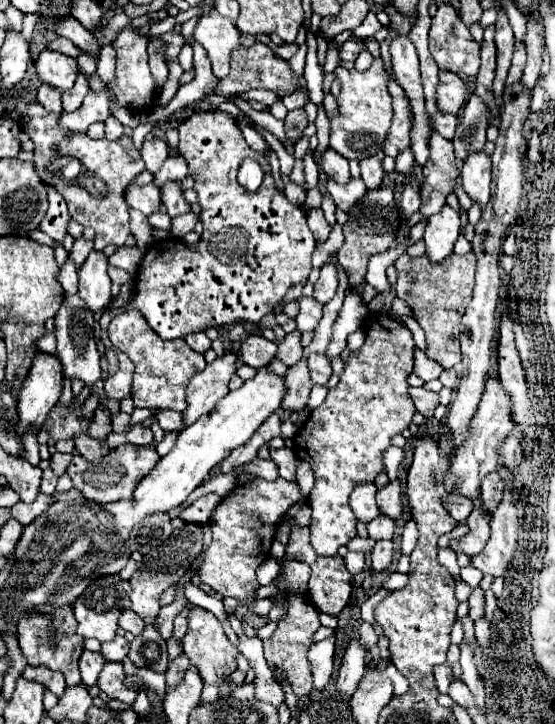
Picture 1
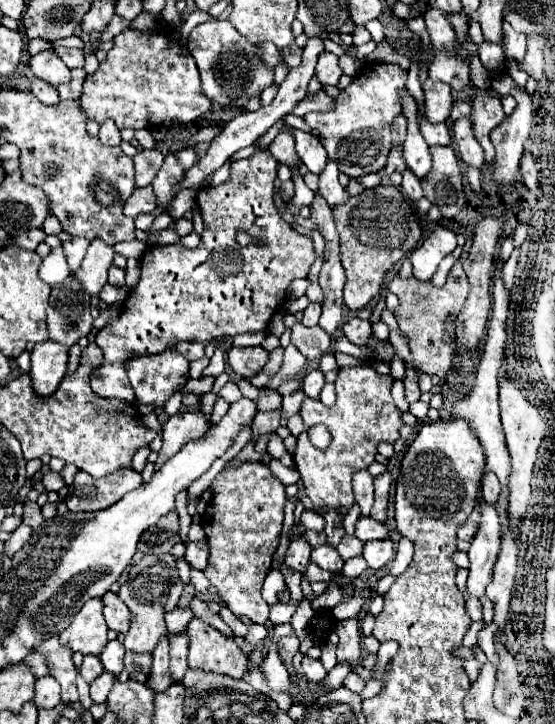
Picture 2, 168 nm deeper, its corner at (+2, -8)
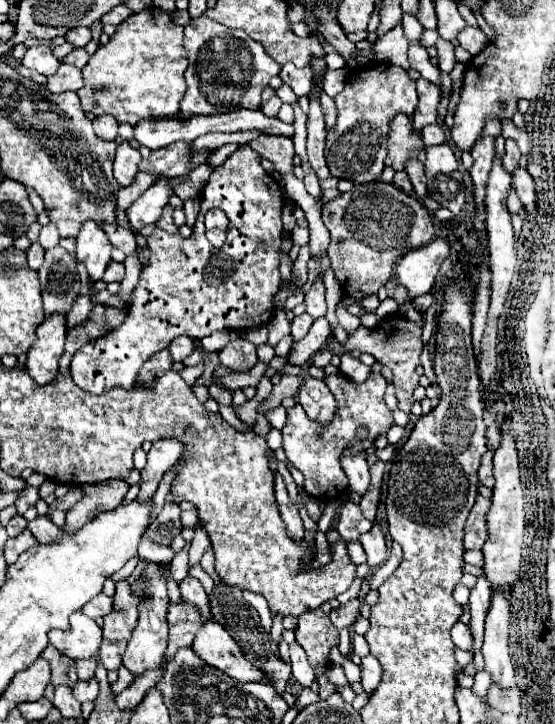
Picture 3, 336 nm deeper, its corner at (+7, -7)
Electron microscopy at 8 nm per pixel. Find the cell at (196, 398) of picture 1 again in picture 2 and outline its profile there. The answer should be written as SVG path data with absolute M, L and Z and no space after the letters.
M189 412L181 416L171 416L163 424L163 446L159 450L159 458L155 460L155 472L165 464L171 456L175 456L189 440L199 440L207 432L209 424L201 412Z

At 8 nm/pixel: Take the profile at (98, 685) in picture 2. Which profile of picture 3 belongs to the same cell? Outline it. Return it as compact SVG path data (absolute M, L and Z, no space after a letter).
M92 677L88 681L78 681L72 691L74 691L74 697L80 703L84 703L84 701L96 701L96 697L100 693L100 685L98 685L98 679Z

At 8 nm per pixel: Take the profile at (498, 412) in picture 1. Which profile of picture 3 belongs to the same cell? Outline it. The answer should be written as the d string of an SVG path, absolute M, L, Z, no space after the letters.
M482 573L476 581L476 585L470 591L470 631L474 635L474 651L478 651L482 647L482 633L484 633L484 619L490 607L490 597L492 597L492 583L486 579L486 575Z

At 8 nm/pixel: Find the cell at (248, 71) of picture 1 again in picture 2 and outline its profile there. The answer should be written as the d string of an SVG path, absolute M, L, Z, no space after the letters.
M319 90L313 98L301 100L301 102L295 106L293 114L305 116L307 112L327 112L327 110L333 110L333 104L335 104L335 98L329 96L325 90Z

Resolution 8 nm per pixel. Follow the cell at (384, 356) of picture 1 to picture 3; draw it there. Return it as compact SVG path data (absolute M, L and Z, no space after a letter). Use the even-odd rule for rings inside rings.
M334 373L334 375L324 377L324 383L330 387L332 395L338 401L338 411L334 419L328 425L320 425L306 415L300 403L296 403L292 409L288 409L288 421L282 429L282 435L284 435L282 447L286 451L286 457L304 475L304 491L310 497L320 499L320 501L336 499L344 495L348 489L348 477L346 473L342 473L342 465L340 465L342 453L344 451L350 451L350 453L366 451L376 441L378 435L388 433L388 429L394 425L392 411L388 411L384 405L384 391L388 383L380 373L372 373L364 383L354 383L342 373ZM360 425L366 425L370 431L370 439L364 443L356 441L356 435L354 435L354 431Z

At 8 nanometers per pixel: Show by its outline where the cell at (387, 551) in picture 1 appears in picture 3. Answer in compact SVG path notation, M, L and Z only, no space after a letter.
M374 525L368 533L364 533L360 537L360 543L368 555L368 567L374 569L378 565L382 565L388 559L388 547L384 541L384 533L378 525Z

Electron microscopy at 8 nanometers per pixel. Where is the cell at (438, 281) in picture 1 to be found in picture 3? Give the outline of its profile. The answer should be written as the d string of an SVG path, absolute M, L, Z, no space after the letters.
M394 313L386 317L380 327L370 329L370 327L360 327L356 333L348 335L348 341L344 345L346 349L360 349L362 353L370 353L378 359L378 363L384 363L392 369L394 373L394 387L396 387L396 397L400 401L400 409L404 413L410 413L410 407L414 403L412 391L418 387L418 365L420 365L420 353L422 353L422 325L410 321L402 313Z

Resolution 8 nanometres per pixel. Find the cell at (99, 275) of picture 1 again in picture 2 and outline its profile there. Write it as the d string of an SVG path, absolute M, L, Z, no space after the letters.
M91 240L79 270L75 272L77 280L83 282L91 296L97 296L99 290L107 284L107 270L113 264L113 254L113 246L105 244L103 240Z

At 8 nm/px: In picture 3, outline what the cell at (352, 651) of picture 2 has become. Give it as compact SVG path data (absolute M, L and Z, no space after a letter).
M354 599L354 601L342 605L340 609L332 609L332 615L330 617L332 617L332 625L338 631L342 631L342 629L352 627L354 621L358 619L358 615L360 615L360 601Z

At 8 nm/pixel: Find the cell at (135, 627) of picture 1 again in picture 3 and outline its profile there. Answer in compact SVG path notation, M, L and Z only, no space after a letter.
M106 593L96 595L96 599L88 601L88 603L82 607L84 615L88 615L88 617L92 617L92 619L104 619L106 615L112 613L112 609L114 609L112 597L108 597Z

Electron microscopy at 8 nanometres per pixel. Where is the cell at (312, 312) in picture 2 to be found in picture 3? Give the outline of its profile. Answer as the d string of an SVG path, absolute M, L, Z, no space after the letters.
M304 313L304 315L300 315L300 317L294 317L294 321L292 321L292 337L298 341L298 339L302 339L306 333L308 333L308 329L310 329L310 325L314 323L314 319L308 315L308 313Z

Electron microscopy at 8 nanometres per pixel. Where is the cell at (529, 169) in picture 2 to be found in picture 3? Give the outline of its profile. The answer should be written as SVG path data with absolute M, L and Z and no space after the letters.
M518 165L512 175L514 175L514 189L516 189L524 209L532 211L532 199L534 199L534 193L536 193L536 185L534 185L532 175L522 165Z

